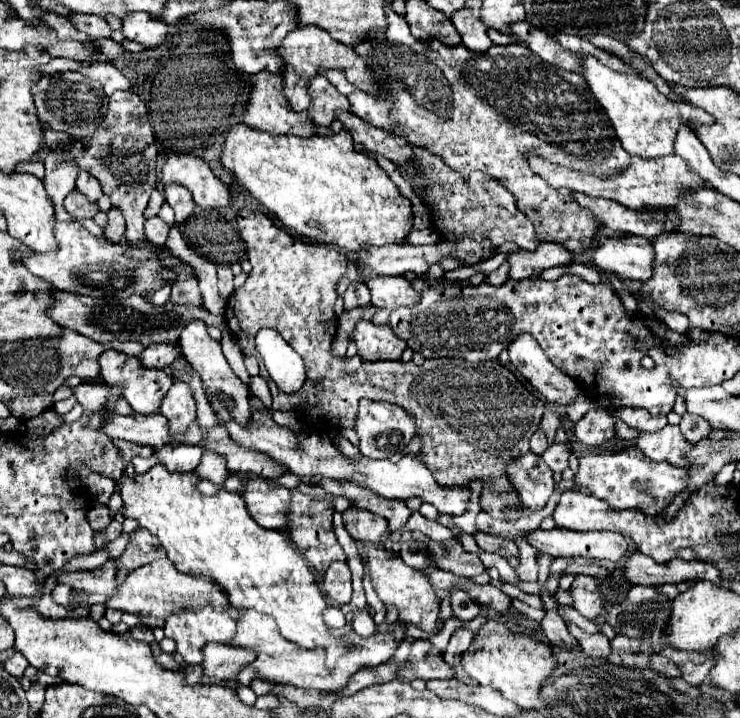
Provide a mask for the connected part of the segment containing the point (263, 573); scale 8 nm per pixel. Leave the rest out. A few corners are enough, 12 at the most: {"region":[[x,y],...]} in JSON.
{"region":[[163,464],[115,482],[123,516],[179,572],[281,636],[347,654],[327,634],[317,576],[241,494],[205,496]]}

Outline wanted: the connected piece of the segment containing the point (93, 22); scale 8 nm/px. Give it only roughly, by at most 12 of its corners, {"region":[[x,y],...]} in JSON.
{"region":[[95,14],[67,16],[89,38],[111,38],[105,18]]}

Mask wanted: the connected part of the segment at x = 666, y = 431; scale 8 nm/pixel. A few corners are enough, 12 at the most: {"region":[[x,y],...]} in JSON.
{"region":[[679,426],[641,432],[637,448],[655,462],[691,466]]}

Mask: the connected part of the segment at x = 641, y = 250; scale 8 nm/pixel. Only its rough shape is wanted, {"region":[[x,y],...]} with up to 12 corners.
{"region":[[603,238],[597,268],[631,280],[651,276],[651,240]]}

